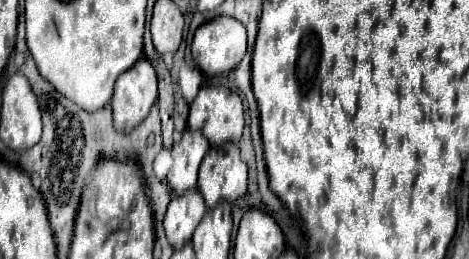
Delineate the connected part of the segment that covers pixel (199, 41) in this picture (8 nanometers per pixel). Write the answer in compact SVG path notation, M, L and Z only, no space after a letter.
M228 16L204 22L194 32L192 56L206 76L230 72L246 52L246 28Z

